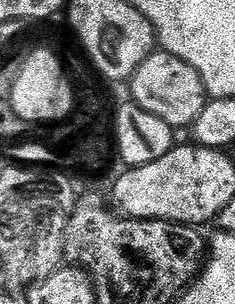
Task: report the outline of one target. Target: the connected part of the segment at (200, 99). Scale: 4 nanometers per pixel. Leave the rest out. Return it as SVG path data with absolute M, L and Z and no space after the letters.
M162 50L152 52L145 58L145 62L141 62L141 66L137 66L137 70L130 78L129 87L130 99L134 104L141 106L141 110L153 114L153 118L161 118L161 122L165 122L173 130L190 129L197 114L201 114L209 99L193 66Z

